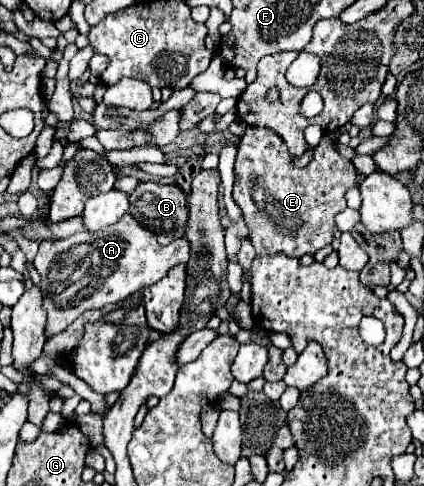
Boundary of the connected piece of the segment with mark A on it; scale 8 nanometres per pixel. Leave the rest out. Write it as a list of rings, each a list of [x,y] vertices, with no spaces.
[[[125,213],[117,223],[109,225],[107,229],[101,229],[99,233],[75,233],[65,239],[55,241],[41,241],[39,253],[35,257],[35,269],[41,275],[41,293],[45,299],[45,311],[47,311],[47,337],[53,337],[55,333],[61,333],[69,323],[73,323],[83,311],[105,307],[107,303],[117,303],[129,295],[133,295],[139,289],[145,289],[159,281],[169,269],[173,269],[179,263],[187,263],[189,259],[189,241],[185,237],[171,241],[171,245],[159,245],[155,235],[141,227],[131,213]]]

